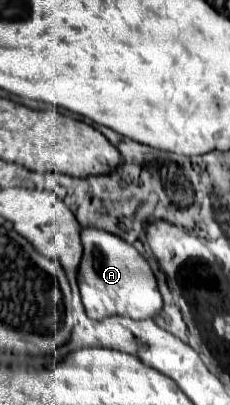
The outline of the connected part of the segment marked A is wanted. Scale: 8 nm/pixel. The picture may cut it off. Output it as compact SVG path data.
M83 228L81 238L83 260L79 266L79 290L87 316L97 322L109 316L153 320L163 308L163 298L149 262L131 244L113 234L95 228Z

